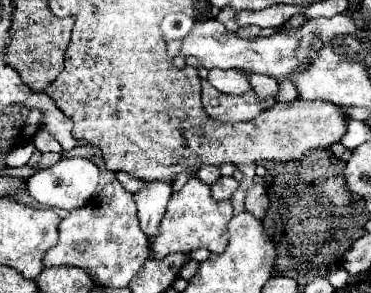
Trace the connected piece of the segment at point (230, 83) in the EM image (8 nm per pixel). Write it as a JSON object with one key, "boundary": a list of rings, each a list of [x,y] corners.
{"boundary":[[[212,69],[208,73],[208,81],[210,85],[214,85],[218,91],[222,93],[232,93],[232,95],[246,95],[252,85],[248,81],[248,77],[240,71],[240,69]]]}

